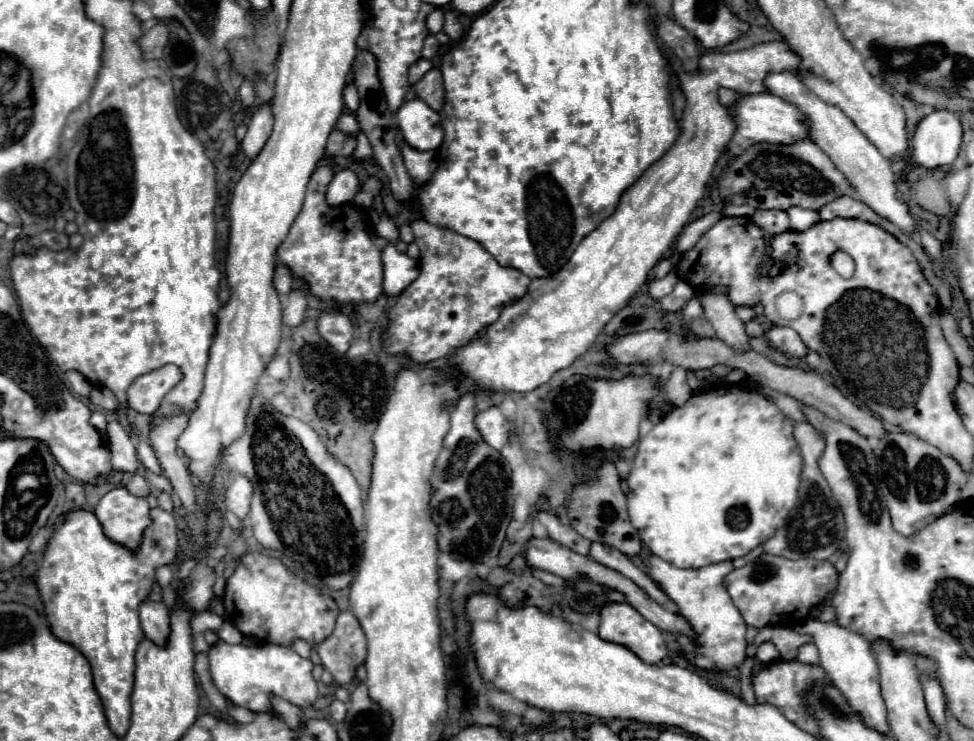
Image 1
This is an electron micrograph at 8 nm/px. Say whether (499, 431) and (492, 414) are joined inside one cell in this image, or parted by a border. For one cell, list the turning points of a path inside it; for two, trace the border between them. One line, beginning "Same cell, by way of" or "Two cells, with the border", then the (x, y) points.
Same cell, by way of (496, 423)

